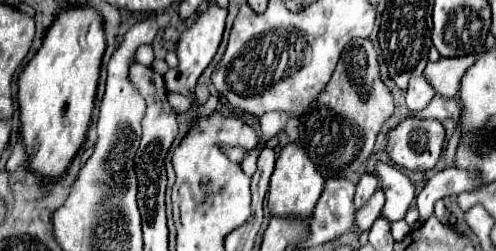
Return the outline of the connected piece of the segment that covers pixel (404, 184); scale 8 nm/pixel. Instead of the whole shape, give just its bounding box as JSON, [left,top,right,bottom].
[375,163,415,223]

